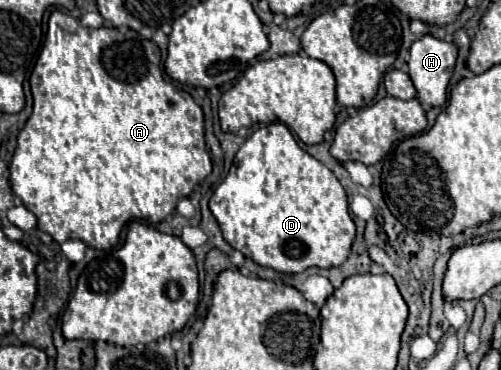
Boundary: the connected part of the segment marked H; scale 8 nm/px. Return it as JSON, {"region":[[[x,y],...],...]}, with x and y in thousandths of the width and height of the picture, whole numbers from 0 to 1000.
{"region":[[[844,95],[820,122],[816,208],[840,284],[876,289],[892,273],[892,230],[908,181],[912,127],[904,116]]]}

